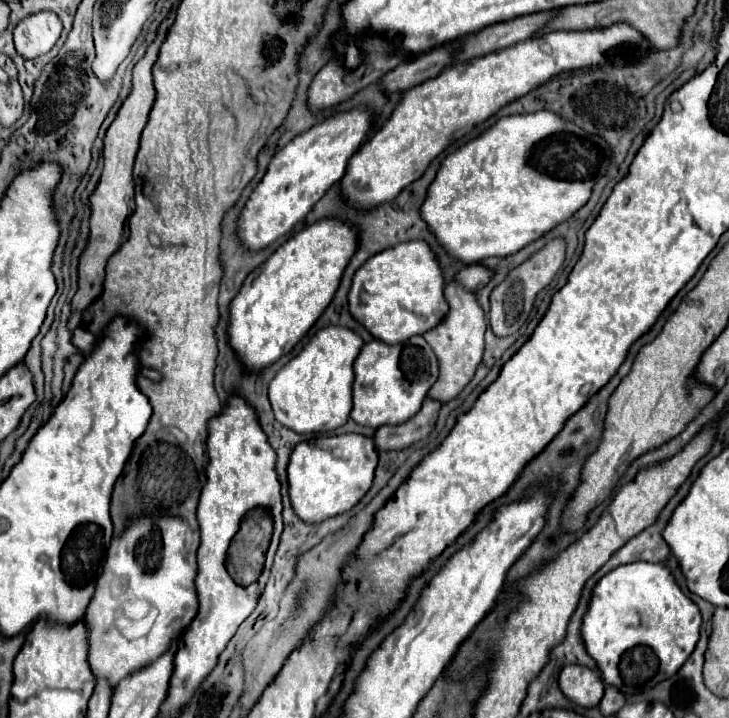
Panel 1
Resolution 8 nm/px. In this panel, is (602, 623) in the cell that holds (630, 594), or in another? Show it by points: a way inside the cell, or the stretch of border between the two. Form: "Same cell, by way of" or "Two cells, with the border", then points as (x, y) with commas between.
Same cell, by way of (595, 615)

